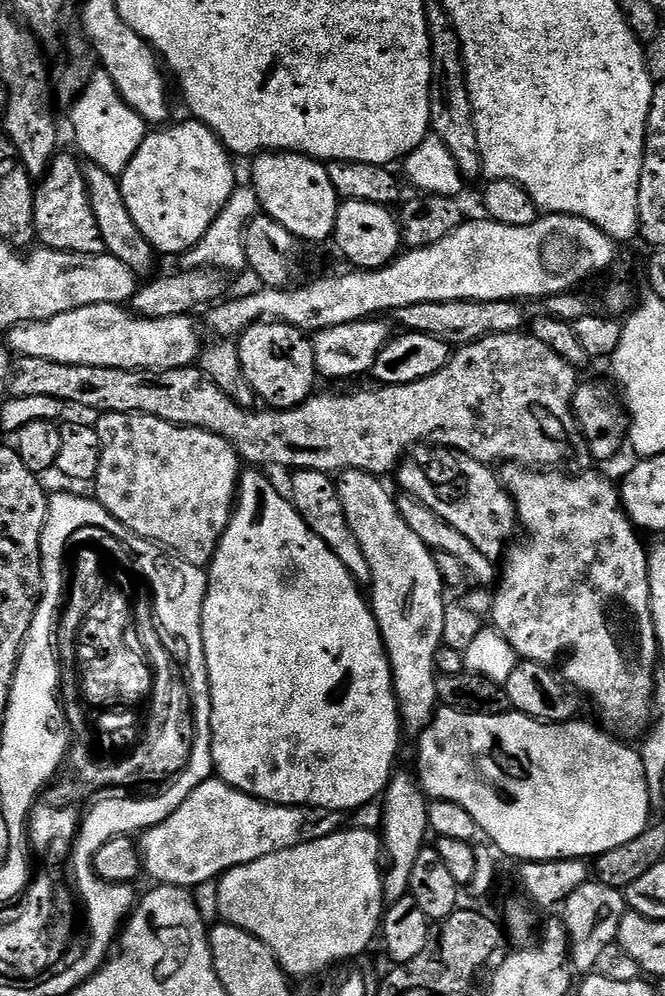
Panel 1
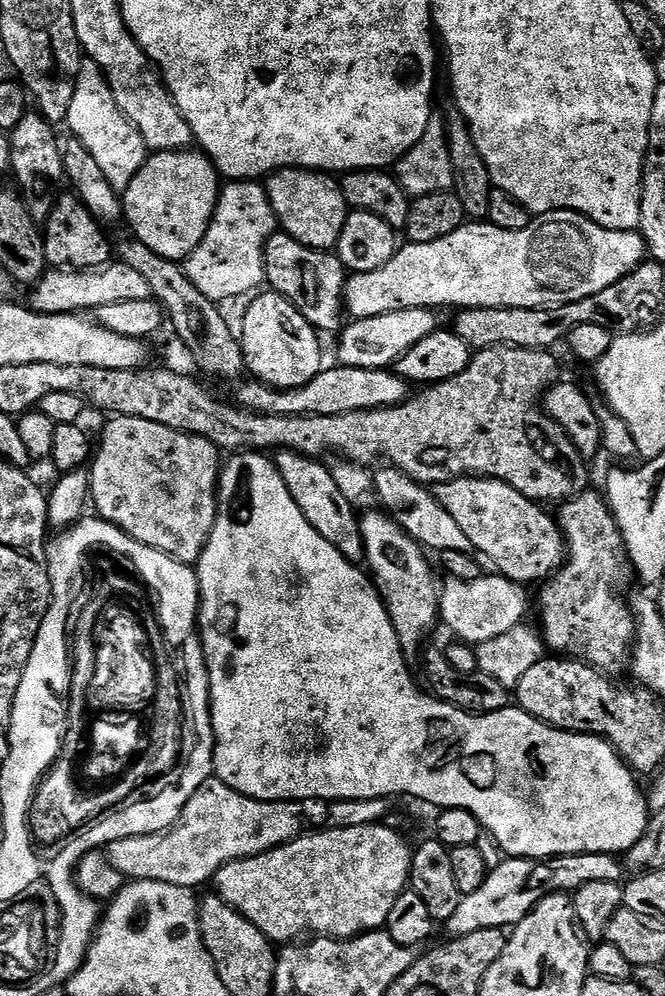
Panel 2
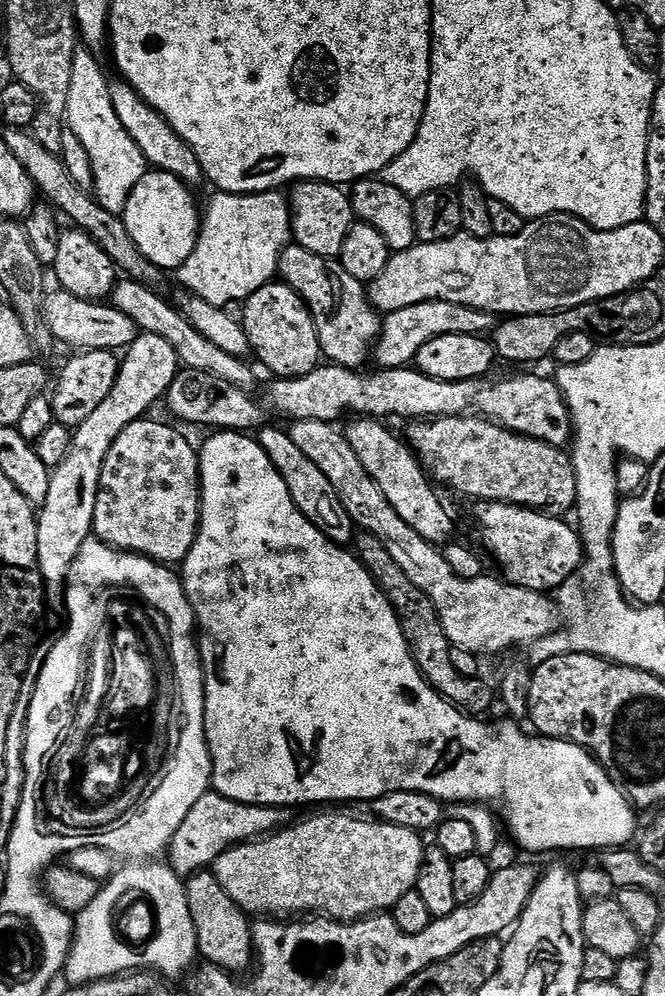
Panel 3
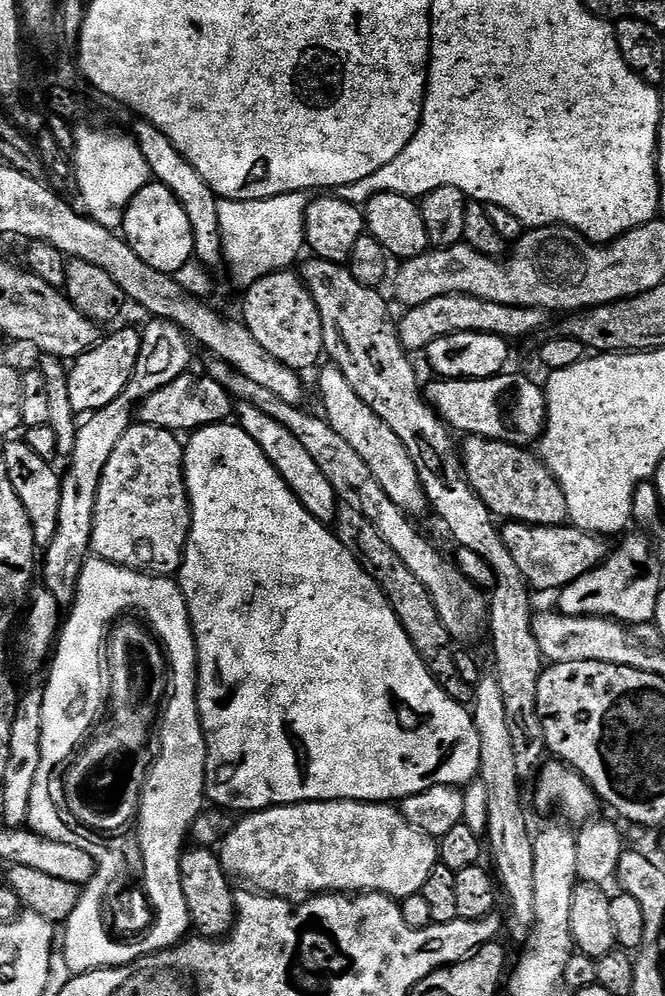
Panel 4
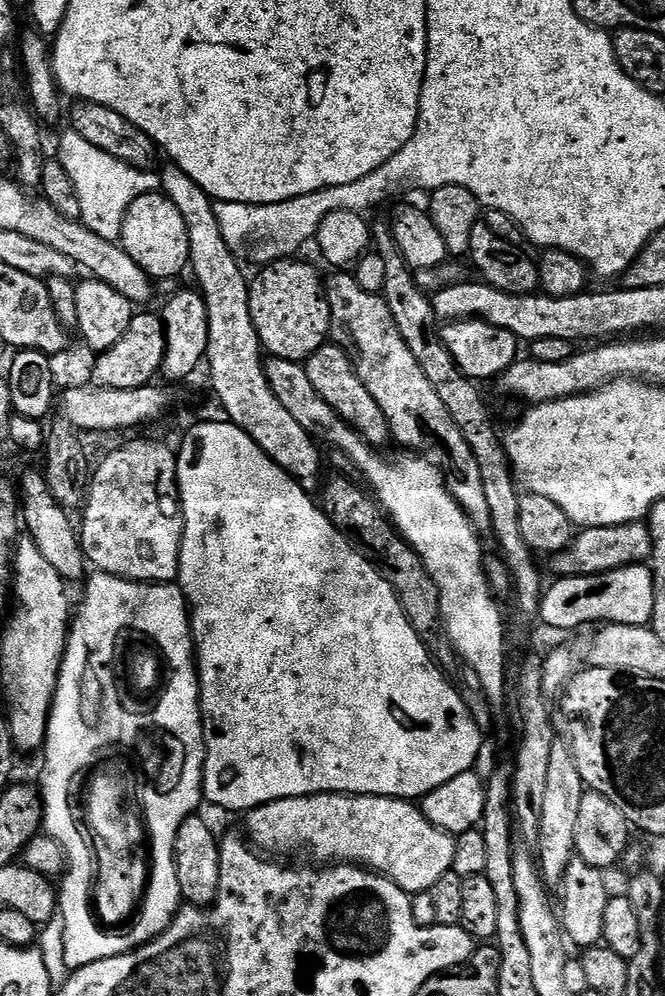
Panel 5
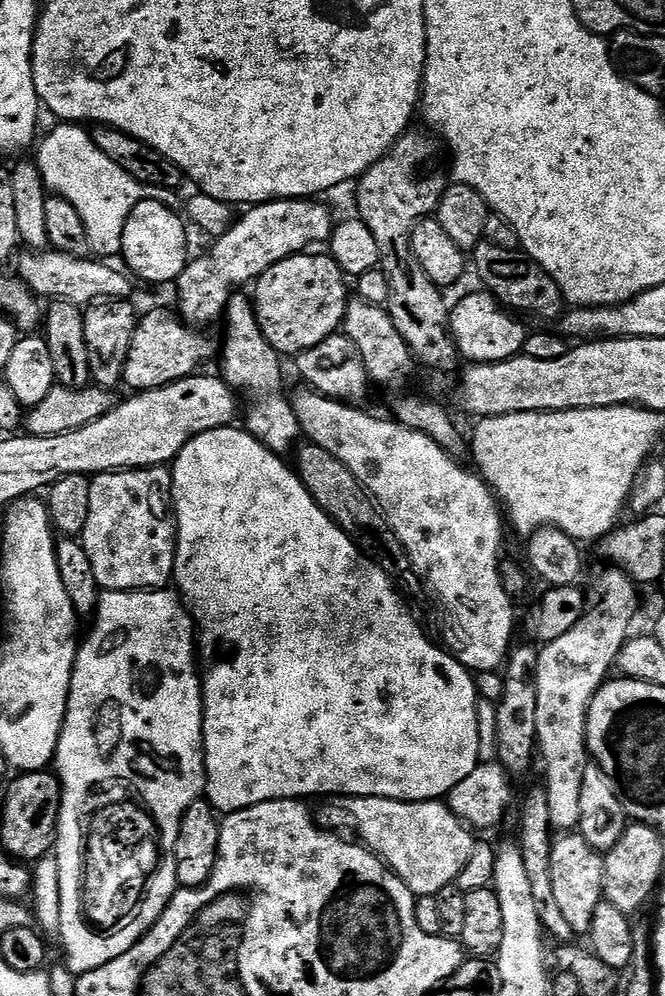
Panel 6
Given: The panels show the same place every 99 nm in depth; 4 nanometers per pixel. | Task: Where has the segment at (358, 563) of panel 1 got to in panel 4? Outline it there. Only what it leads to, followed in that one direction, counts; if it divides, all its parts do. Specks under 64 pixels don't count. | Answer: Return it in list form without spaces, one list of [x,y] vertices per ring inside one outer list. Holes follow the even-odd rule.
[[[243,402],[237,403],[234,408],[234,416],[240,428],[246,430],[246,434],[250,434],[250,438],[254,438],[254,442],[258,442],[262,454],[266,454],[266,458],[274,466],[274,470],[278,470],[278,474],[284,479],[286,486],[290,486],[290,490],[296,495],[298,502],[302,502],[306,511],[315,520],[331,525],[336,519],[338,493],[334,490],[334,486],[330,486],[330,478],[326,478],[326,474],[322,474],[318,462],[314,462],[314,458],[310,458],[310,454],[303,448],[302,442],[298,442],[298,438],[294,438],[294,434],[290,434],[290,430],[286,430],[286,426],[282,426],[282,422],[274,422],[274,418],[270,418],[270,414],[262,414],[262,410],[258,410],[258,406],[250,406]]]

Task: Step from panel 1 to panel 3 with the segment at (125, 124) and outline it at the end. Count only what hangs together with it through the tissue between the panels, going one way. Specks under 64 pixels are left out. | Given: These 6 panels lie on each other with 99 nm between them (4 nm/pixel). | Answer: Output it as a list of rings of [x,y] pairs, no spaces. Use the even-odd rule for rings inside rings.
[[[77,47],[74,54],[74,74],[70,74],[70,98],[66,117],[67,131],[73,132],[86,146],[90,154],[90,166],[94,170],[92,188],[96,201],[106,210],[117,214],[123,213],[124,203],[130,198],[134,186],[144,177],[146,161],[138,142],[126,134],[114,102],[110,102],[110,82],[104,78],[100,64],[87,48]]]

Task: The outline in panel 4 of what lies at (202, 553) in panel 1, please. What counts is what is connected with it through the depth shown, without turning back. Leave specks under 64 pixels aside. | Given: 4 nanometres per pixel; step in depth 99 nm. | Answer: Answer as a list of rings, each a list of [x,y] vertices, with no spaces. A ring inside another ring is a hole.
[[[133,423],[126,434],[122,434],[118,446],[114,446],[114,454],[110,454],[106,470],[102,470],[102,482],[98,486],[94,506],[91,555],[123,568],[132,568],[135,572],[171,577],[180,571],[191,524],[192,505],[188,503],[188,487],[184,481],[184,444],[181,437],[165,428]]]

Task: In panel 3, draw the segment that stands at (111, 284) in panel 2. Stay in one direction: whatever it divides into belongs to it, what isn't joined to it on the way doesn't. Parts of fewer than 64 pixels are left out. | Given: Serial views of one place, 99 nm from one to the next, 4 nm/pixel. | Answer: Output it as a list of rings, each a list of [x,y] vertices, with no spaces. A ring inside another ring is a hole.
[[[131,278],[121,279],[112,289],[110,303],[112,307],[122,310],[122,314],[129,316],[136,323],[140,332],[158,334],[158,338],[166,338],[166,342],[170,342],[170,346],[174,346],[184,368],[214,374],[214,378],[222,378],[222,382],[230,382],[245,390],[255,389],[256,376],[252,373],[251,366],[247,364],[249,362],[247,359],[226,354],[226,350],[218,350],[218,346],[214,346],[214,342],[210,342],[202,334],[198,334],[198,330],[194,330],[194,326],[180,313],[179,308],[173,306],[169,301],[168,305],[149,285]]]

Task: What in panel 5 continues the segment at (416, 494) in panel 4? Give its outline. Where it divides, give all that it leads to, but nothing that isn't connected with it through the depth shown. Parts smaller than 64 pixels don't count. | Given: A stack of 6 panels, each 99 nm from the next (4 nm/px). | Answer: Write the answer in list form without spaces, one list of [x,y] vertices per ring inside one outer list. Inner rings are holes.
[[[326,342],[310,359],[303,361],[303,365],[314,390],[318,390],[318,394],[322,394],[326,402],[330,402],[332,409],[363,438],[365,443],[380,450],[383,449],[384,443],[392,440],[392,427],[386,422],[386,414],[382,414],[382,409],[378,407],[378,402],[374,402],[370,390],[366,390],[362,378],[358,378],[351,358],[337,344]]]

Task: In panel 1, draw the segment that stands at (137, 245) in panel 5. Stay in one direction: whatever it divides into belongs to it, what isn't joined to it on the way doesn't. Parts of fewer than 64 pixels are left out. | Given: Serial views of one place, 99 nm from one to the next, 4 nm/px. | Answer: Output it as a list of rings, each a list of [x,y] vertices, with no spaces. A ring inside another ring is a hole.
[[[188,118],[185,124],[173,123],[149,131],[148,136],[138,146],[138,154],[130,158],[130,166],[119,176],[120,193],[134,218],[134,226],[152,243],[157,253],[188,252],[210,230],[214,218],[226,206],[230,194],[238,187],[236,172],[232,169],[233,157],[216,135],[195,118]]]

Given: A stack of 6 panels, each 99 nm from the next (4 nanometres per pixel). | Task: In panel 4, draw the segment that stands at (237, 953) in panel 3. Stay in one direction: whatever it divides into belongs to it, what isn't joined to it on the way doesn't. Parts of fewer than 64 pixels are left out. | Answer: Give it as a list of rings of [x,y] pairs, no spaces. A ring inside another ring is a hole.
[[[192,846],[180,853],[180,881],[186,894],[191,927],[205,938],[223,938],[236,924],[236,895],[233,881],[220,864],[219,855],[208,846]]]

